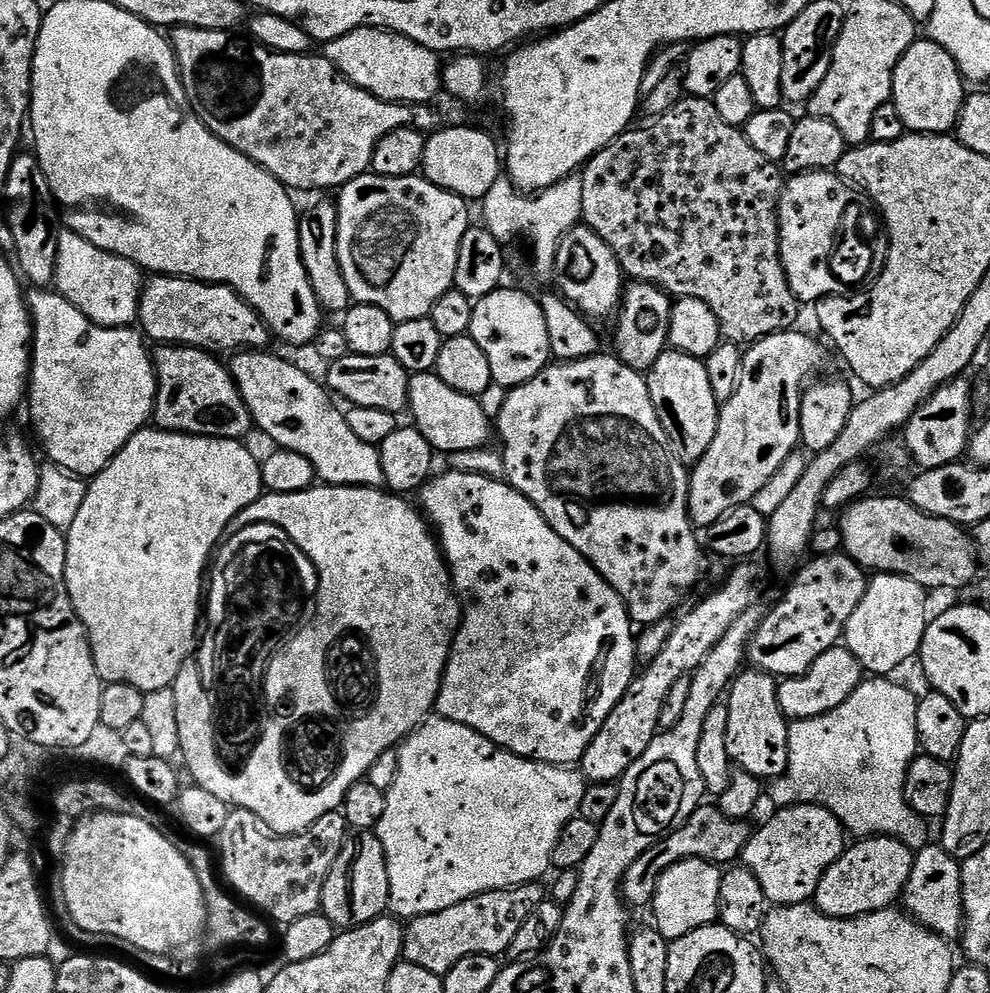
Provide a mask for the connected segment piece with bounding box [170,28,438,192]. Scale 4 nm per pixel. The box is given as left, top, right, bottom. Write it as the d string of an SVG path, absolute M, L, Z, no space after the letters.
M174 28L171 29L170 32L170 43L176 55L178 70L180 71L182 82L184 83L184 89L188 95L188 101L196 112L198 119L200 119L203 124L223 142L223 144L228 144L234 150L238 150L243 156L253 160L255 164L261 164L279 184L283 184L284 187L289 190L295 190L295 188L300 192L316 192L319 188L333 188L333 190L339 190L354 178L365 175L366 170L371 169L371 148L378 146L378 142L380 142L386 134L390 134L390 130L417 128L418 131L425 134L431 134L437 131L438 123L436 124L436 112L432 109L434 107L429 106L427 103L397 104L394 101L384 101L382 98L376 97L374 94L367 92L367 90L360 88L356 84L352 84L324 54L318 54L318 56L312 56L313 54L305 54L302 56L282 54L281 52L272 52L268 48L264 48L251 38L239 40L238 37L239 35L230 32L219 32L218 30Z

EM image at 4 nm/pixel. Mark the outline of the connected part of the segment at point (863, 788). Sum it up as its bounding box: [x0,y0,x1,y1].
[771,678,929,846]

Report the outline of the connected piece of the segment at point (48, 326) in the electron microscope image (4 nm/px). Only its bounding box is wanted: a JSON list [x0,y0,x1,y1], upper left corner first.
[26,290,156,477]

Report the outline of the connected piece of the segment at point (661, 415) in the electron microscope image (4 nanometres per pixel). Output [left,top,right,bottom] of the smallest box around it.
[646,350,720,466]

